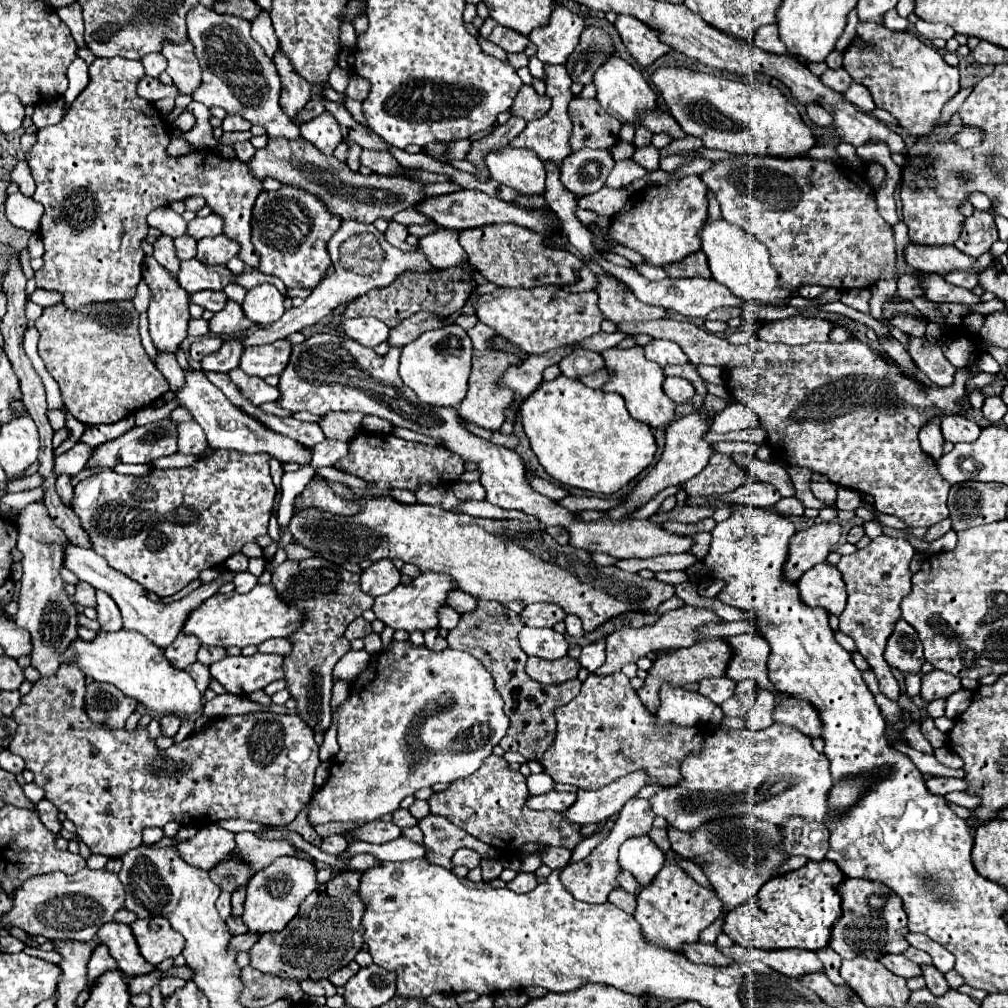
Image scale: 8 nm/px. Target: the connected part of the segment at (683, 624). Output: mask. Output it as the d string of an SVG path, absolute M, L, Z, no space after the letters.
M681 607L677 611L669 611L663 613L653 625L645 625L645 627L623 627L619 631L613 631L607 637L607 661L595 671L595 675L611 675L615 671L621 671L623 665L627 663L637 663L641 657L653 653L653 651L661 651L661 649L679 649L679 647L691 647L699 635L695 633L697 627L701 627L703 623L709 621L721 621L713 611L709 609L699 609L699 607Z

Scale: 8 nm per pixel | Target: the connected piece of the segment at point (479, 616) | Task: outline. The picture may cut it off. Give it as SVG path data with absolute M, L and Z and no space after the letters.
M477 601L477 607L469 613L463 613L457 627L449 631L447 643L451 649L461 649L471 653L475 659L483 663L483 667L493 675L495 689L505 701L505 713L511 719L507 735L499 741L503 751L521 753L527 761L543 757L549 749L551 741L555 741L555 717L553 711L565 703L569 703L581 689L579 679L563 681L563 685L543 685L533 681L527 671L527 653L523 653L519 645L519 631L523 629L523 621L517 613L507 609L503 603L495 601Z

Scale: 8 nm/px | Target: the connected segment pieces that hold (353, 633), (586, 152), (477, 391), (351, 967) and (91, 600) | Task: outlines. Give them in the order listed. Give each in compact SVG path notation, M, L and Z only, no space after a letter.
M359 617L359 619L355 619L355 621L347 627L345 637L347 637L349 641L353 641L353 639L365 637L365 635L369 635L369 633L371 633L371 623L367 623L363 617Z
M583 149L573 151L561 163L561 183L579 197L599 191L615 161L609 151Z
M481 321L467 331L471 341L473 341L473 371L471 371L471 377L469 377L469 391L467 391L467 397L461 401L459 405L459 415L471 423L471 425L477 425L481 429L489 429L489 431L499 431L501 425L505 423L505 415L503 415L503 409L509 405L511 397L513 397L513 391L509 389L501 389L497 383L499 383L499 377L503 375L503 371L509 367L509 365L517 365L519 357L515 355L509 355L507 351L503 349L497 349L491 339L495 335L495 331L487 325L483 325Z
M353 961L353 963L349 963L345 969L339 969L337 973L333 973L333 975L329 977L329 981L331 981L335 987L343 987L343 985L345 985L345 983L347 983L359 969L361 969L359 963Z
M79 581L79 583L75 585L75 595L73 595L73 599L75 599L81 607L95 607L95 605L97 605L97 603L95 603L95 589L89 587L89 585L83 583L83 581Z

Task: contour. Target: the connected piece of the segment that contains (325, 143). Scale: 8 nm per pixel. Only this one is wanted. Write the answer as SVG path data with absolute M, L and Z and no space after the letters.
M321 113L313 121L303 123L301 135L309 143L313 143L321 153L327 153L327 155L333 155L335 147L343 141L343 135L339 131L339 123L329 113Z

